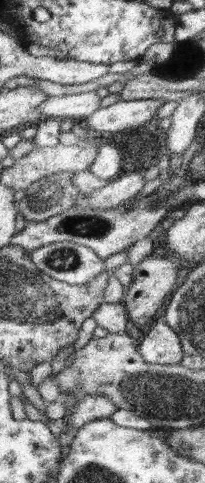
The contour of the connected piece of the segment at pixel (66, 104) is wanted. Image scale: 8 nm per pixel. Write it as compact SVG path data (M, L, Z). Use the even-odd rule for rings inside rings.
M95 91L78 95L50 96L39 105L39 112L45 119L85 120L100 108L101 97Z

